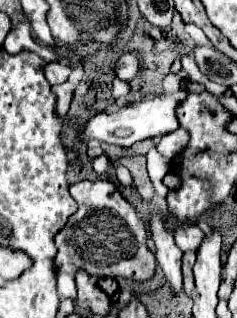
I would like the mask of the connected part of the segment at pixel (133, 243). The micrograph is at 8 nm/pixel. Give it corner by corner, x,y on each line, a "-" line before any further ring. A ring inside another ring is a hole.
105,179
79,181
71,185
69,193
79,203
79,209
55,237
57,271
75,275
79,269
83,269
93,277
121,275
135,281
151,279
155,271
155,255
145,245
149,237
147,227
141,223
135,207
117,191
115,183

